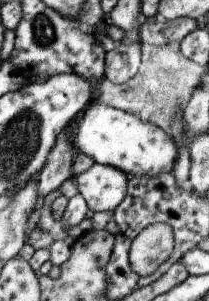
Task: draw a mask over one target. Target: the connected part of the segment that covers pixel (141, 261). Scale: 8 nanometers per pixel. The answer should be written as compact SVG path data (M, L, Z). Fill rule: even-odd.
M151 223L132 240L129 264L141 278L156 272L174 251L174 236L168 223Z

